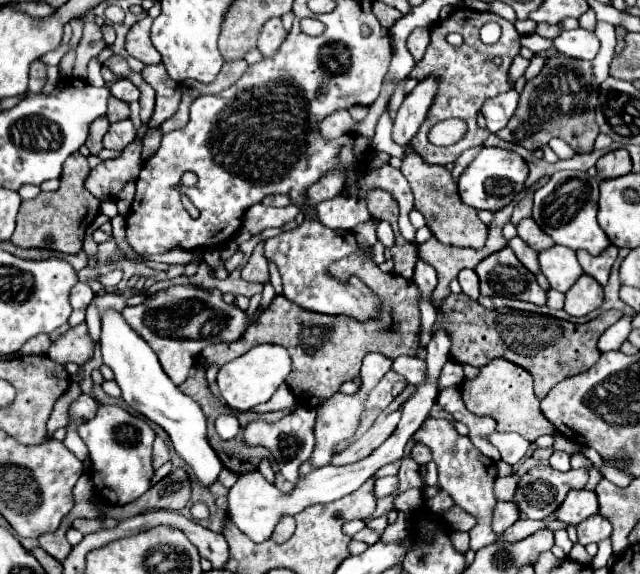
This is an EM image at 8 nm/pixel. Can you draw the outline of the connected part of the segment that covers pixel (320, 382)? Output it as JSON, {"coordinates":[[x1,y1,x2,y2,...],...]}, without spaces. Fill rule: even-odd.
{"coordinates":[[370,218,366,224,362,222,360,226,356,226,356,230,354,230,354,234,356,234,356,242,359,242,360,250,352,253,352,256,348,256,348,258,344,258,344,260,338,260,336,264,332,264,330,268,328,268,329,273,342,283,346,283,348,278,351,275,356,275,358,278,362,278,362,282,366,282,378,296,380,296,380,300,382,300,382,318,380,320,370,320,370,322,356,322,356,320,352,320,352,318,344,318,344,316,326,316,326,314,316,314,316,312,308,312,308,310,302,310,302,308,298,308,296,304,292,304,292,302,288,302,288,298,282,298,282,296,276,296,274,300,272,300,272,304,268,306,268,310,260,316,260,320,256,322,256,324,252,324,252,326,248,326,248,330,244,332,244,336,240,338,240,340,236,340,236,342,220,342,218,346,208,346,204,352,202,352,202,356,204,356,204,360,208,362,208,364,212,364,212,362,216,362,216,364,226,364,226,362,230,362,230,360,234,360,236,356,238,356,238,352,248,352,250,348,254,348,256,344,262,344,262,342,272,342,272,344,280,344,280,346,284,346,286,350,288,350,288,354,290,354,290,358,292,358,292,372,290,372,290,376,286,378,286,384,288,384,288,388,292,390,292,394,294,394,294,398,296,398,296,402,300,402,300,406,306,406,306,408,316,408,316,406,320,406,326,398,330,398,332,394,336,394,336,390,344,384,344,382,350,382,350,380,358,380,359,386,361,385,360,380,360,369,362,366,362,358,364,358,364,354,368,354,368,352,382,352,382,354,386,354,386,356,390,356,390,358,398,358,398,356,416,356,416,350,420,348,420,338,418,338,418,326,420,326,420,310,418,310,418,298,420,298,420,290,416,290,414,288,414,284,410,286,410,284,406,284,406,286,400,286,398,284,398,294,394,294,394,278,396,278,396,274,384,274,384,272,380,272,380,268,376,266,376,264,372,264,372,260,364,254,362,250,366,250,367,248,372,247,374,242,376,242,376,224,378,224,380,220,378,218]]}

